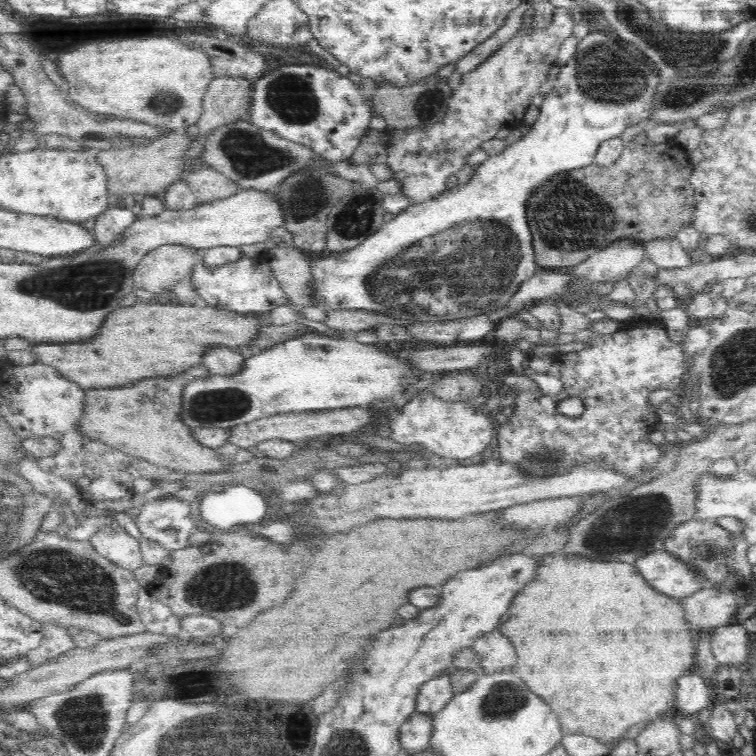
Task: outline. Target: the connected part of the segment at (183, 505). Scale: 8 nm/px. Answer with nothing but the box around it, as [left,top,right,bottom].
[134,497,200,552]

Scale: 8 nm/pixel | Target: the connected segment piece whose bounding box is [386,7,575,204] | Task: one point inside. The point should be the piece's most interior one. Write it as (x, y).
(497, 94)

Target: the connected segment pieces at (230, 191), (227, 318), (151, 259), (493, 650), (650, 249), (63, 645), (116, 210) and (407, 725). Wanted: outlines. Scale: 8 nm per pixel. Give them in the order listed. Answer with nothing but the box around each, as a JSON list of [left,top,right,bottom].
[[184,165,241,203],[28,301,262,388],[133,244,202,295],[472,629,516,673],[646,237,692,269],[24,623,75,666],[93,206,136,246],[399,712,432,755]]

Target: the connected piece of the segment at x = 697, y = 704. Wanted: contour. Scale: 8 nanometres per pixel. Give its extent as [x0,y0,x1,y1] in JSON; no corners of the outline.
[675,672,711,715]

